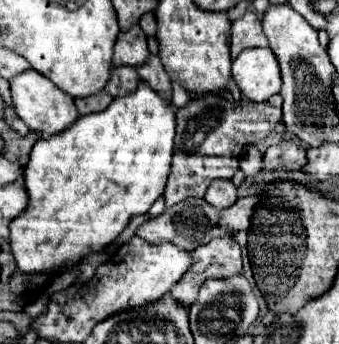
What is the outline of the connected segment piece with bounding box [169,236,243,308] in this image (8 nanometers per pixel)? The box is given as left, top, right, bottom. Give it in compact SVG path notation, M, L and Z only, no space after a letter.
M233 236L213 238L209 244L195 248L191 256L191 270L187 270L187 274L183 274L183 278L169 290L175 302L183 308L195 304L199 286L207 278L231 278L243 270L241 248Z

